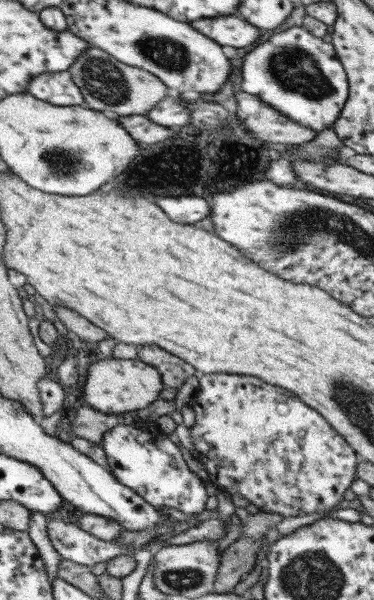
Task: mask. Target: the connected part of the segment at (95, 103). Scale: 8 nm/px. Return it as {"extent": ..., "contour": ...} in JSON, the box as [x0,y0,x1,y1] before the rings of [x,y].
{"extent":[68,46,171,116],"contour":[[[88,46],[68,71],[84,96],[84,105],[110,116],[146,116],[157,103],[171,94],[158,77],[138,67],[126,65],[96,46]]]}

